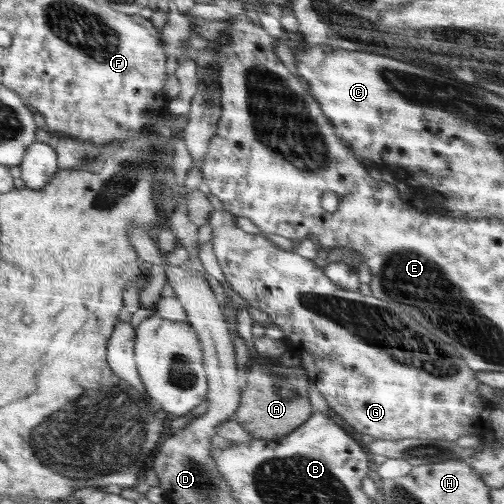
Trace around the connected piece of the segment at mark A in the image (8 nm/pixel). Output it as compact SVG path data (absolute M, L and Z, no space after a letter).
M251 362L240 392L240 406L230 420L244 427L255 438L274 440L290 434L312 416L308 399L309 378L304 366L286 367Z

